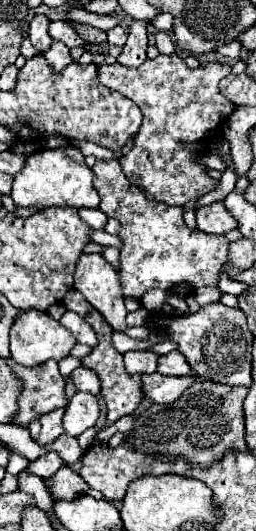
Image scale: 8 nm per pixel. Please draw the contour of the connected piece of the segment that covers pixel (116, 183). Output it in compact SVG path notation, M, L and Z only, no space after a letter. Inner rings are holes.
M118 159L96 161L94 171L94 189L100 195L100 211L108 217L120 221L118 237L122 239L120 247L120 285L124 297L142 299L148 289L170 289L176 285L198 287L218 287L220 275L228 273L228 245L230 241L224 235L208 235L194 229L188 229L182 215L182 207L170 207L156 201L150 201L138 185L130 185Z

